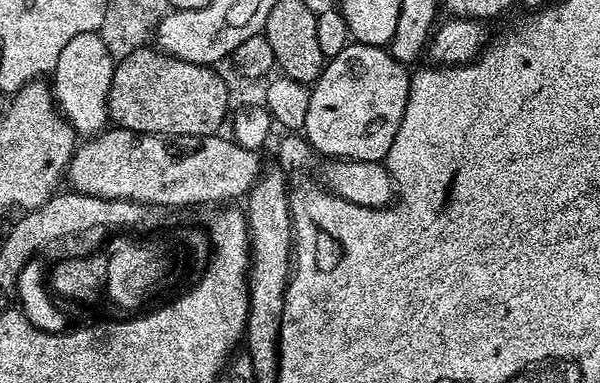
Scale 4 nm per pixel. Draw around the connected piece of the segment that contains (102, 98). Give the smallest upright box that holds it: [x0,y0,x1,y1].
[54,31,116,136]

